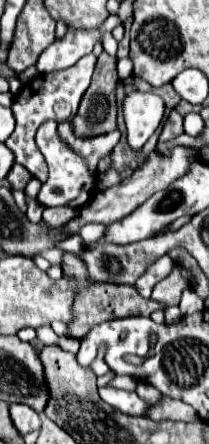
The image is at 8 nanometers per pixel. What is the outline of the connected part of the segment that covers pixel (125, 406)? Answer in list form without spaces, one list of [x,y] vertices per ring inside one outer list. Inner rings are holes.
[[[102,387],[100,389],[100,397],[116,407],[118,411],[122,413],[130,413],[130,415],[144,415],[144,411],[148,409],[148,405],[136,395],[136,393],[130,393],[130,391],[122,391],[122,389],[116,389],[116,387]]]

